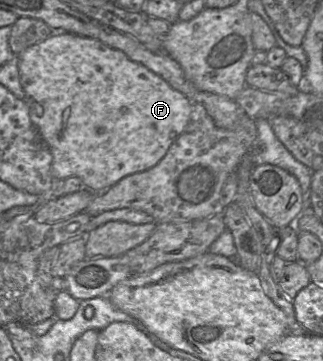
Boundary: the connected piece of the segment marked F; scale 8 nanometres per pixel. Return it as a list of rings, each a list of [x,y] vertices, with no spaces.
[[[53,32],[46,40],[26,48],[16,57],[19,61],[20,81],[25,93],[24,102],[29,108],[32,123],[52,153],[51,175],[55,180],[78,177],[82,180],[84,188],[93,193],[108,190],[123,178],[147,171],[157,165],[188,125],[192,102],[185,95],[173,89],[163,78],[145,66],[132,61],[121,50],[113,49],[98,39],[83,37],[69,32]]]

